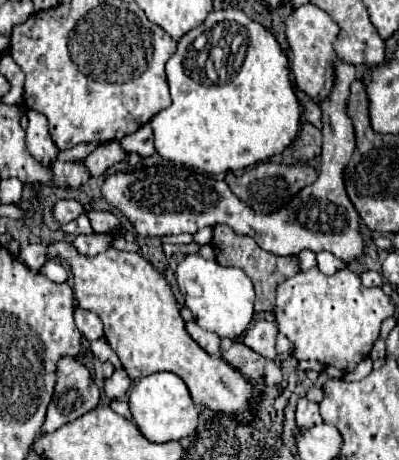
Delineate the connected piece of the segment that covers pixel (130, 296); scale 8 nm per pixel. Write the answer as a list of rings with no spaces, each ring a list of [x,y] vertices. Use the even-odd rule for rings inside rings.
[[[59,241],[43,251],[43,245],[35,243],[21,249],[19,259],[31,269],[39,271],[45,259],[61,257],[71,265],[75,277],[75,297],[81,309],[93,311],[105,325],[105,339],[123,363],[127,375],[137,381],[145,375],[171,371],[185,379],[189,393],[197,405],[211,407],[219,413],[237,415],[241,421],[251,421],[251,407],[259,401],[259,393],[253,385],[221,357],[207,355],[185,331],[185,323],[179,315],[177,299],[167,285],[165,277],[139,253],[119,251],[109,247],[107,251],[87,257],[77,253],[71,241]],[[31,249],[37,251],[37,259],[31,259]]]

